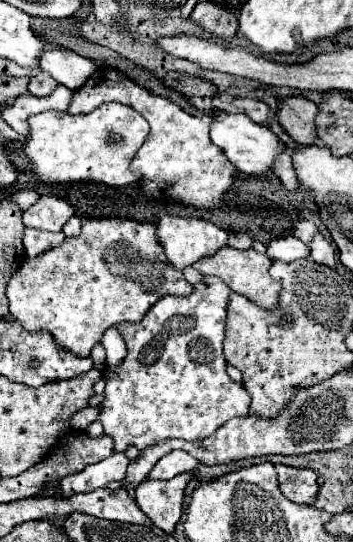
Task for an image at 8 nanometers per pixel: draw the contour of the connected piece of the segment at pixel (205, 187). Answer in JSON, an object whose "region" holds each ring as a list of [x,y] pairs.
{"region":[[[98,70],[90,80],[72,94],[68,112],[70,114],[86,114],[98,108],[102,102],[122,102],[138,110],[150,124],[150,134],[142,144],[140,152],[136,152],[132,166],[142,174],[140,186],[148,196],[160,198],[170,196],[172,200],[184,202],[194,208],[214,208],[222,204],[222,196],[226,188],[234,182],[234,172],[238,172],[224,156],[224,152],[212,144],[208,128],[210,120],[204,116],[192,116],[176,106],[172,100],[154,96],[146,88],[138,86],[134,80],[126,78],[116,70]]]}

